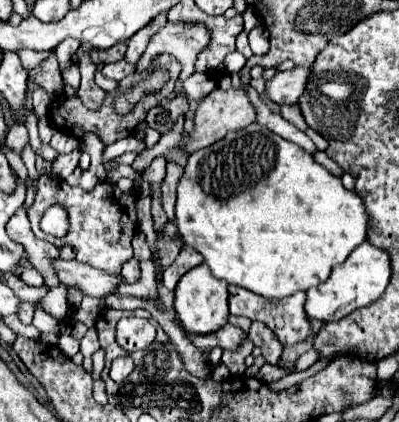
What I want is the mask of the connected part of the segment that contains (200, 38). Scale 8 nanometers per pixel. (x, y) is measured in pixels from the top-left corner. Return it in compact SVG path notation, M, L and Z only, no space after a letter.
M166 24L158 34L152 36L146 52L136 64L138 74L146 74L152 66L152 60L160 54L170 54L182 64L182 82L192 76L194 62L198 52L208 44L210 36L202 26L190 24Z

